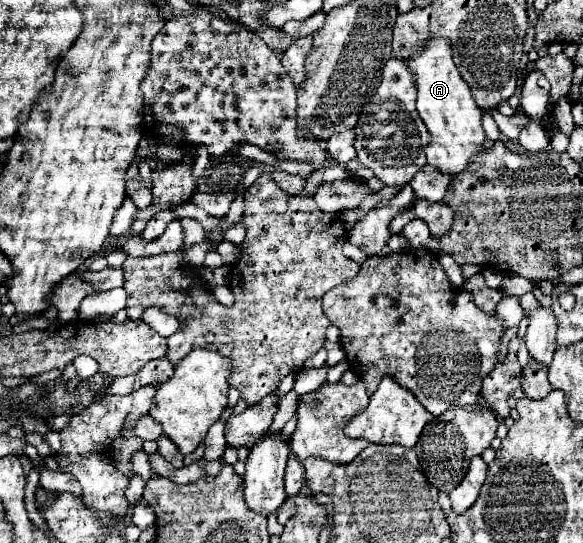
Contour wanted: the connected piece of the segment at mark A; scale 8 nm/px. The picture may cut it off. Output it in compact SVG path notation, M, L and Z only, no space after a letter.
M432 38L426 42L426 50L408 60L412 74L416 76L418 104L416 110L424 120L432 140L426 146L428 164L444 174L460 174L472 164L476 154L484 152L486 134L482 130L482 110L476 106L470 86L462 80L458 68L452 62L452 50L448 38Z

